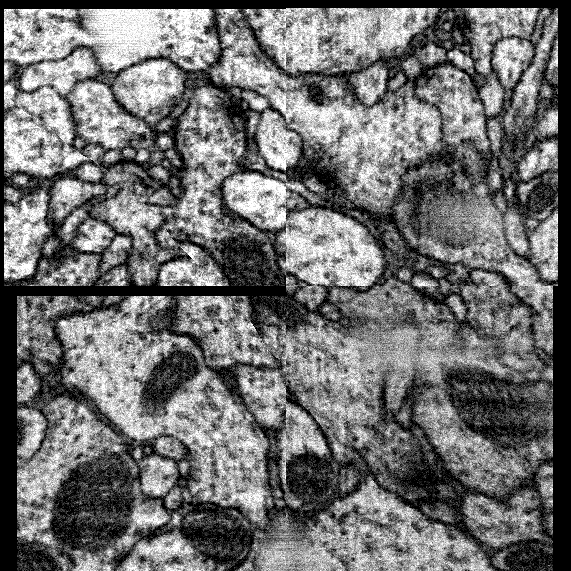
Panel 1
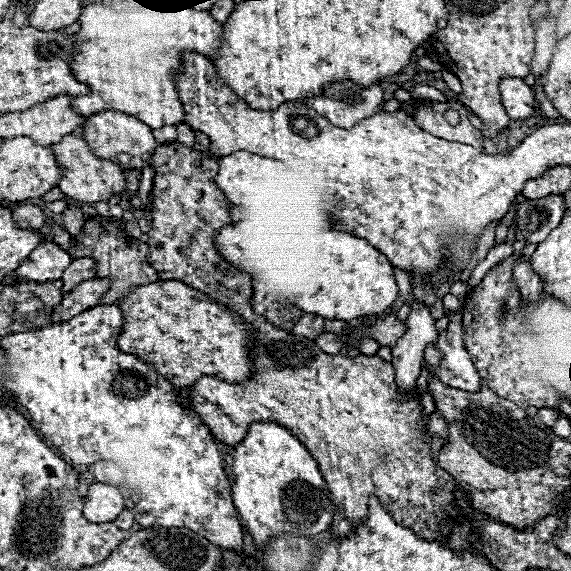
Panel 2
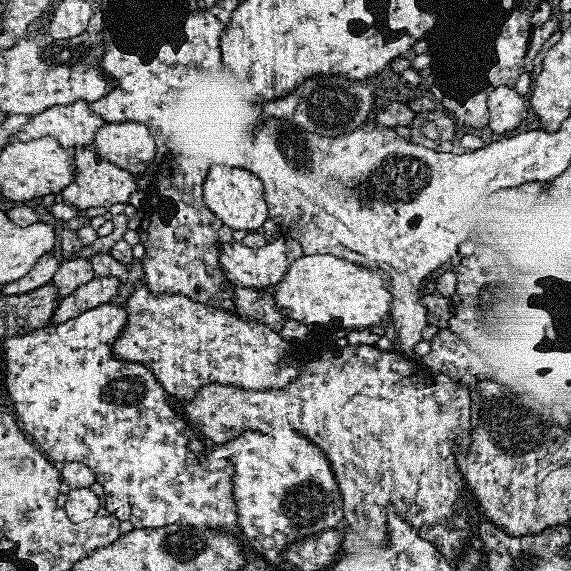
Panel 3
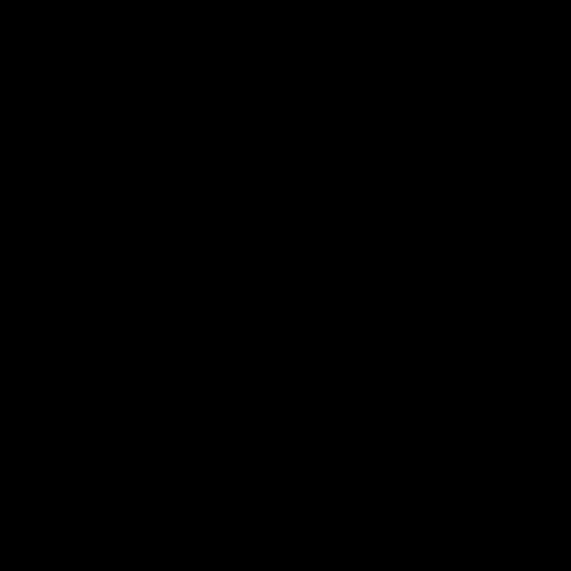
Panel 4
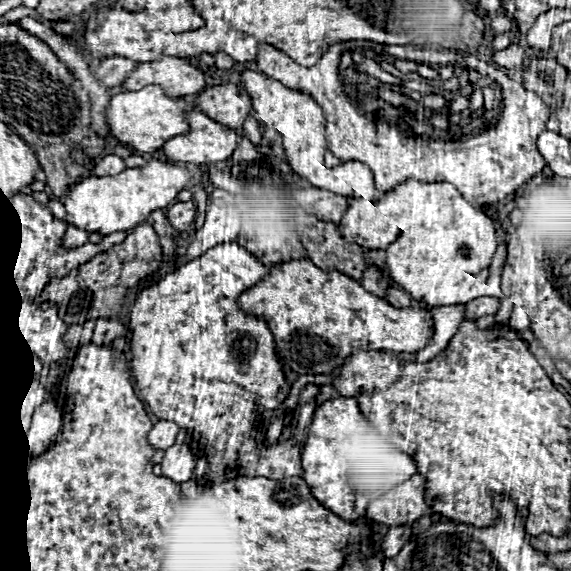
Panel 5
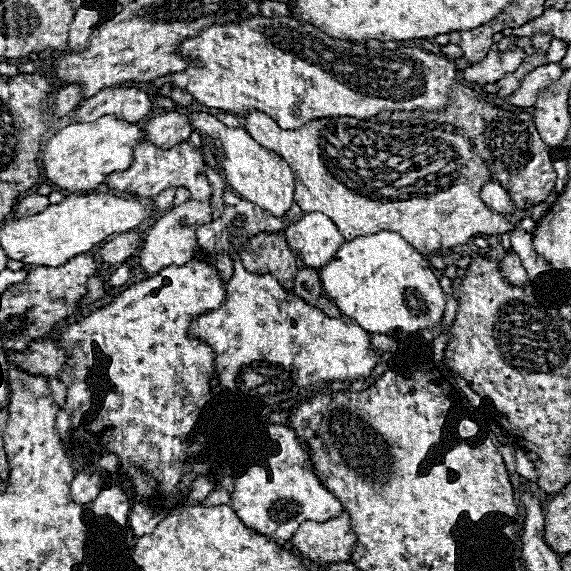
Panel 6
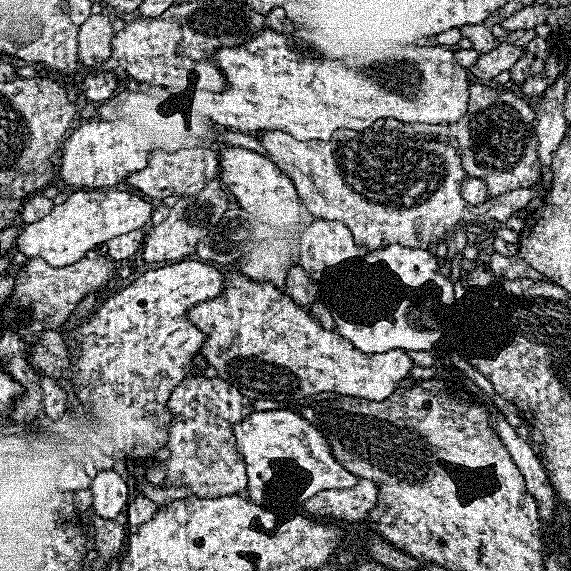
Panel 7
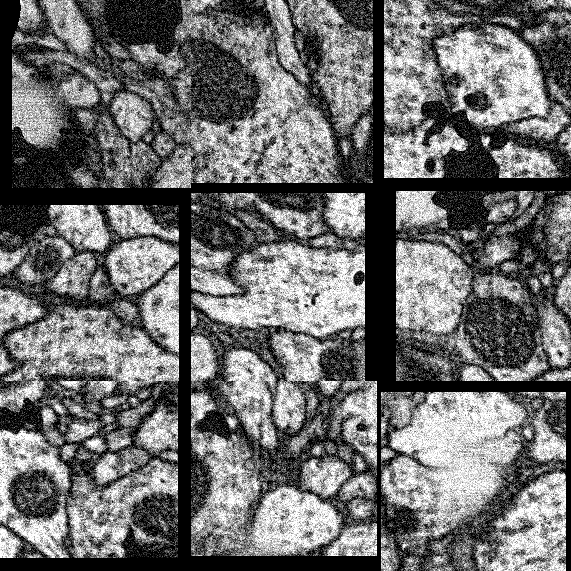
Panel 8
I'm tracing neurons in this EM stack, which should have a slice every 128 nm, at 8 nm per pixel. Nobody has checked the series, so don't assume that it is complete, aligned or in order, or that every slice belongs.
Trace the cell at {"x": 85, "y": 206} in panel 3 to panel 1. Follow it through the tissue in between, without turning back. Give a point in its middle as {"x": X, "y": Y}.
{"x": 101, "y": 120}

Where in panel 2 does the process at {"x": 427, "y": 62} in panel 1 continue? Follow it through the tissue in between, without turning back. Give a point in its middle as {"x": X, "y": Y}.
{"x": 430, "y": 93}

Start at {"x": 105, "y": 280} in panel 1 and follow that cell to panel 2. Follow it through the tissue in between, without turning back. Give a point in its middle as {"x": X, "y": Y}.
{"x": 85, "y": 296}

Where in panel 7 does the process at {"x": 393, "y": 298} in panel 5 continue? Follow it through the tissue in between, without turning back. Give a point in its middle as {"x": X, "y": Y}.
{"x": 321, "y": 313}

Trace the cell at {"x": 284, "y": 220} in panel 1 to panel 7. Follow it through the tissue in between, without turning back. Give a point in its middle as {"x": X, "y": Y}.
{"x": 326, "y": 251}

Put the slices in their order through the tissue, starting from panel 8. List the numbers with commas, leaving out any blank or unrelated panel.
8, 7, 6, 5, 3, 2, 1

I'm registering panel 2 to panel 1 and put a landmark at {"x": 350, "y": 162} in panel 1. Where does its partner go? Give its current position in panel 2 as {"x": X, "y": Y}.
{"x": 352, "y": 187}

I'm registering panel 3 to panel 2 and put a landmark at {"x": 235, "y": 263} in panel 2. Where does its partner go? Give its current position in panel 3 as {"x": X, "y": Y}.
{"x": 225, "y": 276}

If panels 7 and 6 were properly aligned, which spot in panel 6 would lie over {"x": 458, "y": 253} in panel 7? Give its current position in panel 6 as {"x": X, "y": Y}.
{"x": 460, "y": 255}

